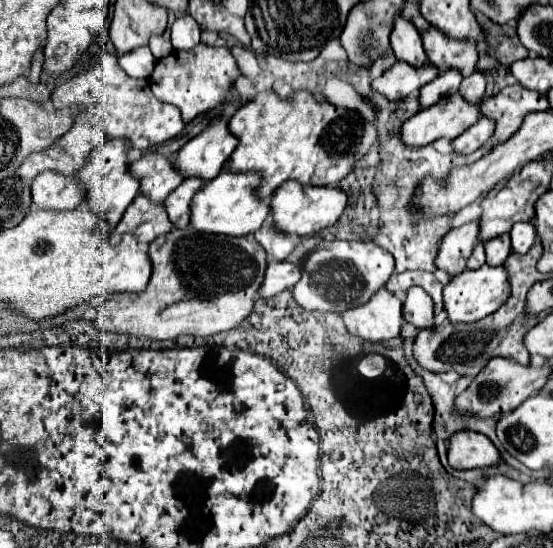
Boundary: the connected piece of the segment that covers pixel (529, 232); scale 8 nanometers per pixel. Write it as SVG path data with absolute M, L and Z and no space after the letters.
M519 222L519 224L515 224L511 228L509 236L511 236L511 248L513 248L513 252L525 254L533 246L537 234L535 234L535 228L533 228L531 222Z

